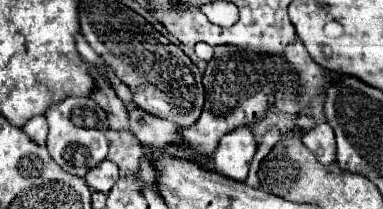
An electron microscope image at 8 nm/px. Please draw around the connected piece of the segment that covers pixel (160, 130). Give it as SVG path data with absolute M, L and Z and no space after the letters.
M137 105L129 107L129 121L131 121L131 131L145 147L161 149L169 143L179 141L179 129L181 129L179 125L153 117L153 115L145 113L143 109L139 109Z

